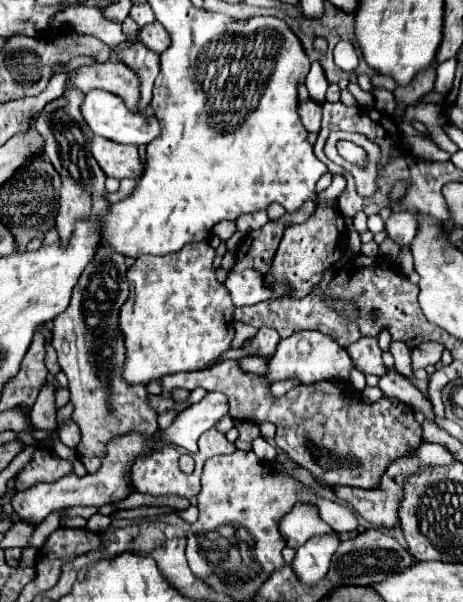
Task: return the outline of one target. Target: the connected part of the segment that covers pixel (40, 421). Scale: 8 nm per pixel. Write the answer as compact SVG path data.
M44 386L32 406L30 422L36 430L52 432L56 430L56 406L54 406L54 386Z

